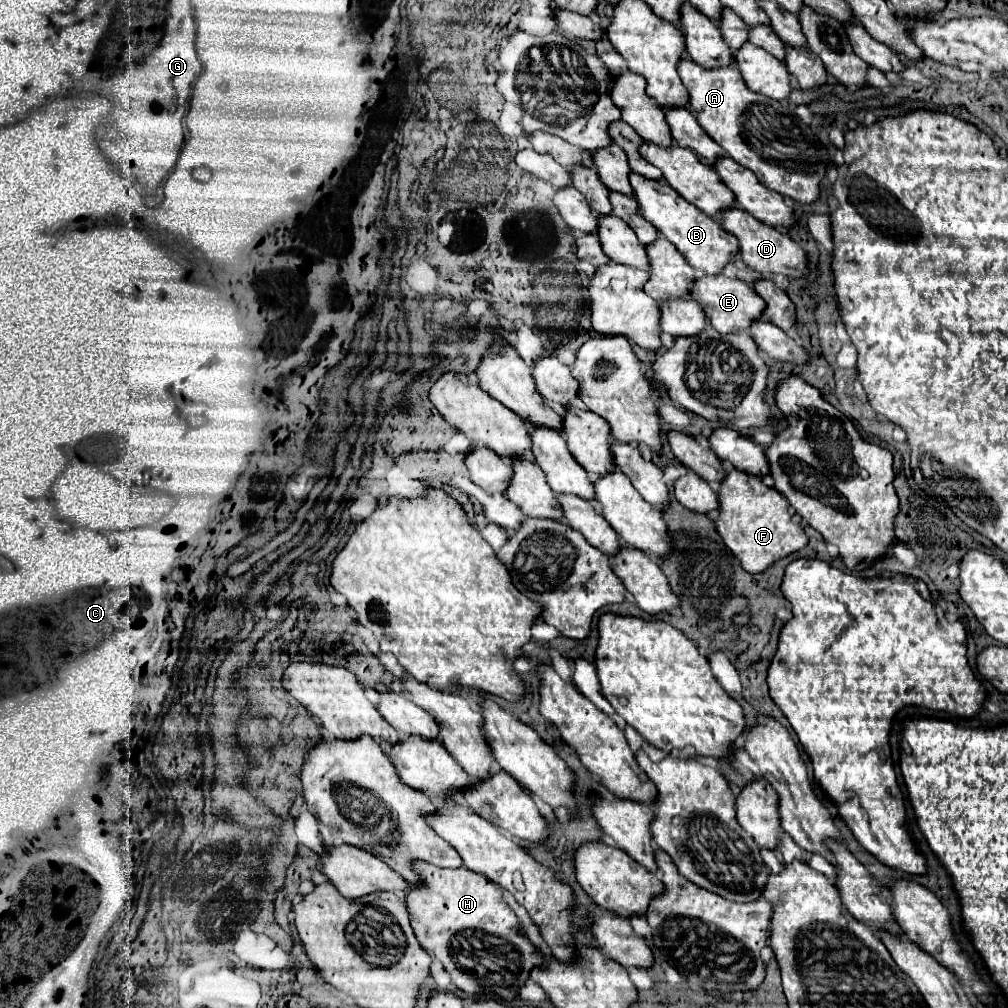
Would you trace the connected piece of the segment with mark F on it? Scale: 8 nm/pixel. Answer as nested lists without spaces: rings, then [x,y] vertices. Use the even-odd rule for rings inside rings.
[[[728,469],[718,485],[718,519],[714,525],[724,545],[740,559],[748,573],[760,573],[776,559],[786,557],[808,543],[802,527],[792,523],[788,501],[776,489],[766,487],[760,477],[740,469]]]

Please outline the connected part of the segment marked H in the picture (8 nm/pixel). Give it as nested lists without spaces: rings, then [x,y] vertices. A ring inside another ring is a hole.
[[[412,861],[412,869],[416,869],[416,873],[420,873],[420,881],[424,881],[424,885],[410,885],[408,893],[406,893],[406,909],[408,909],[408,915],[412,917],[412,929],[414,929],[416,937],[418,937],[418,941],[420,941],[420,945],[424,949],[432,951],[442,961],[442,965],[448,971],[454,971],[458,967],[458,961],[464,957],[462,951],[466,951],[466,949],[460,949],[460,947],[466,947],[466,931],[482,931],[486,935],[494,935],[494,937],[506,939],[522,955],[522,963],[520,963],[522,971],[518,975],[514,971],[514,967],[510,971],[508,971],[508,967],[498,967],[498,971],[500,971],[498,979],[502,979],[502,981],[494,983],[494,987],[496,987],[494,993],[498,993],[502,999],[510,999],[516,993],[518,985],[522,985],[528,979],[530,969],[542,965],[542,957],[536,951],[536,947],[520,931],[518,917],[508,907],[508,903],[502,899],[500,889],[492,881],[488,881],[484,875],[472,873],[466,867],[460,867],[460,869],[440,869],[440,867],[434,867],[434,865],[424,865],[424,861]]]

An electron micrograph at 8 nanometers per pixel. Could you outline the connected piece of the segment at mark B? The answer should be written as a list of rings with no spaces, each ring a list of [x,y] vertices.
[[[630,173],[630,185],[642,217],[650,221],[658,229],[658,233],[664,235],[678,249],[678,253],[682,253],[682,257],[694,267],[698,275],[720,273],[730,255],[738,251],[738,239],[734,235],[726,233],[712,217],[700,213],[700,209],[684,201],[684,197],[680,197],[670,185],[640,177],[638,173]]]

